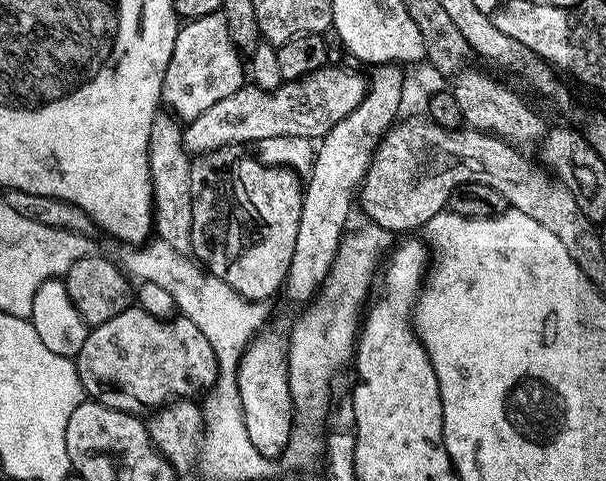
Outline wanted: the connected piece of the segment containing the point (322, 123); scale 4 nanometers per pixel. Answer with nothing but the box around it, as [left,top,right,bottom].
[182,64,368,156]

